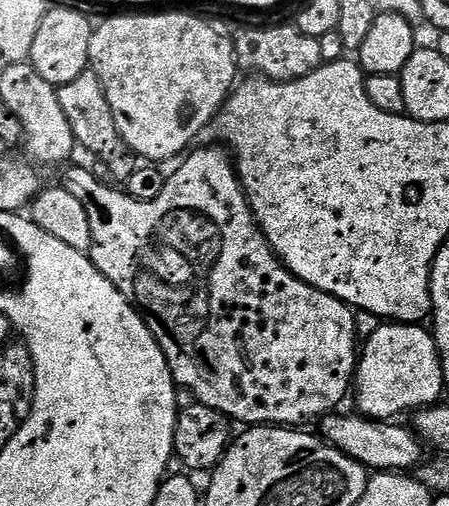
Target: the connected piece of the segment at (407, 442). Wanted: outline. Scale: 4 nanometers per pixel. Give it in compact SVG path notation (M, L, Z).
M353 413L353 415L340 414L326 415L319 420L319 434L325 443L336 447L342 453L346 453L369 472L394 471L408 473L421 462L420 447L422 448L422 443L415 430L409 429L407 426L405 426L406 428L399 427L399 422L396 421L370 419L359 413Z

